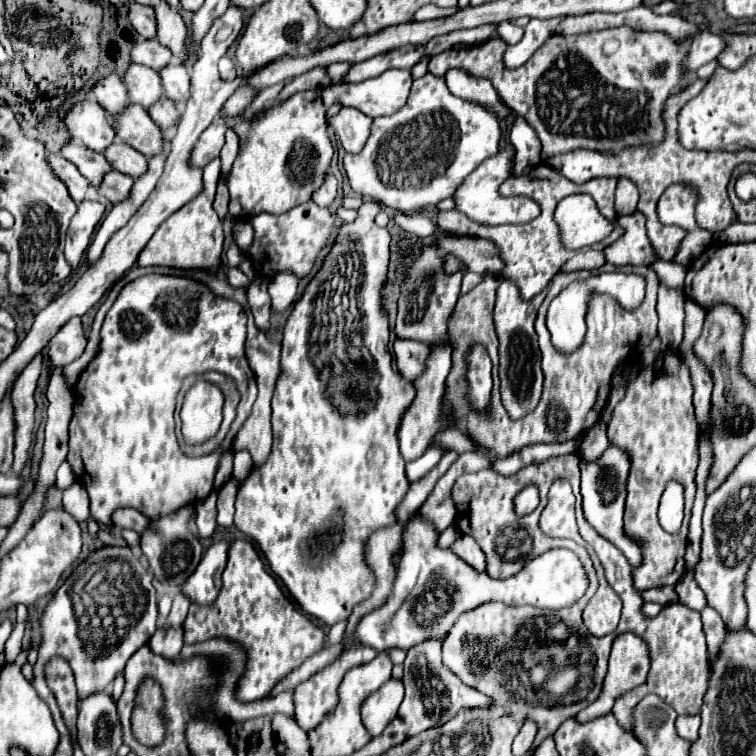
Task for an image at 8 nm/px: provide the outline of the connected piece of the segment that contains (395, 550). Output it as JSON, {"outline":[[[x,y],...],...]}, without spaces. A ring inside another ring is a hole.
{"outline":[[[392,525],[390,529],[380,529],[370,537],[370,549],[366,549],[366,561],[374,569],[378,577],[378,589],[374,589],[370,601],[356,605],[348,621],[360,621],[366,613],[382,607],[392,593],[392,585],[396,579],[396,563],[394,557],[402,551],[402,525]]]}

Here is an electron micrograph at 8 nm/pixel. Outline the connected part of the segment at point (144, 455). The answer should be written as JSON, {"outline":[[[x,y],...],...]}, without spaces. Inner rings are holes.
{"outline":[[[144,275],[120,291],[112,309],[102,325],[100,353],[86,367],[74,387],[74,415],[70,421],[70,453],[68,463],[86,487],[90,495],[90,513],[98,523],[114,529],[112,513],[118,507],[134,507],[146,517],[158,517],[178,511],[180,507],[204,501],[212,487],[218,461],[226,449],[232,447],[232,439],[242,423],[248,419],[252,403],[256,399],[256,379],[248,367],[244,341],[246,341],[246,313],[236,301],[218,299],[202,283],[188,277],[172,275]],[[206,371],[218,371],[234,377],[242,401],[238,405],[238,417],[226,435],[226,439],[211,457],[188,457],[174,433],[174,407],[180,383],[188,375]]]}

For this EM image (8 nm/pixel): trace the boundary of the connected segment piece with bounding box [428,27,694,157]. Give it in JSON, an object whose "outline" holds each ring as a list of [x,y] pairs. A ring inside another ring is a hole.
{"outline":[[[630,27],[604,29],[596,33],[580,35],[552,35],[522,67],[508,71],[502,63],[502,53],[506,43],[498,37],[462,49],[446,49],[432,57],[428,71],[432,75],[444,77],[446,69],[462,67],[472,75],[488,77],[494,89],[500,93],[504,103],[514,109],[516,115],[526,117],[526,121],[538,131],[540,141],[544,143],[542,157],[552,157],[558,153],[568,153],[574,149],[592,149],[598,153],[620,153],[626,147],[640,145],[658,145],[664,141],[666,123],[664,123],[664,103],[674,91],[686,89],[694,77],[684,71],[684,59],[694,37],[674,41],[668,33],[658,31],[632,31]]]}

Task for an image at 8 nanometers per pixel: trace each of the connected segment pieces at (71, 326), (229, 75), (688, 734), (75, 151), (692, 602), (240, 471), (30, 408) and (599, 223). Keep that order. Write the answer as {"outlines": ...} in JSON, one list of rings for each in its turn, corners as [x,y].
{"outlines":[[[[78,317],[70,319],[52,339],[50,339],[50,359],[54,365],[68,365],[76,361],[84,353],[84,345],[88,343],[82,323]]],[[[230,59],[220,61],[220,75],[222,75],[222,79],[228,79],[228,81],[234,81],[238,77],[238,71]]],[[[682,715],[676,719],[676,731],[686,741],[698,739],[698,727],[700,727],[700,715]]],[[[68,143],[62,147],[60,153],[64,159],[68,159],[70,163],[74,163],[78,167],[78,171],[90,181],[90,185],[94,189],[98,189],[104,175],[108,171],[112,171],[112,167],[108,165],[108,161],[102,153],[94,153],[92,149],[86,149],[80,143]]],[[[690,571],[678,581],[675,591],[679,596],[680,603],[694,609],[702,611],[708,605],[704,592],[694,581],[693,574]]],[[[236,451],[236,453],[234,453],[232,477],[234,477],[236,481],[244,481],[250,471],[252,471],[252,457],[250,457],[250,453],[248,453],[248,451]]],[[[38,353],[34,355],[34,361],[28,363],[28,367],[22,371],[14,385],[12,401],[14,401],[14,417],[16,417],[16,449],[14,449],[14,465],[12,471],[16,475],[22,473],[22,469],[30,461],[30,447],[34,441],[34,411],[36,411],[36,401],[34,401],[34,391],[38,385],[38,377],[42,371],[44,355]]],[[[569,195],[556,207],[556,223],[562,229],[562,241],[566,247],[580,249],[602,241],[614,225],[602,217],[594,199],[588,195]]]]}

